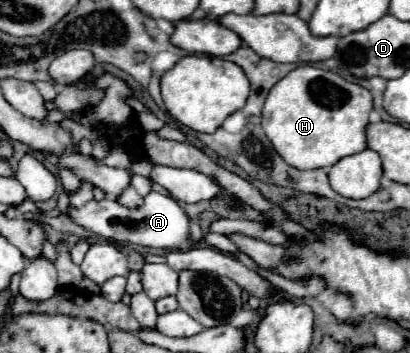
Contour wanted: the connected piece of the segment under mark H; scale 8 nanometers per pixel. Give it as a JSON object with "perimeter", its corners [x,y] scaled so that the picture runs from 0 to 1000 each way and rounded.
{"perimeter":[[[729,187],[680,227],[641,306],[641,368],[676,419],[676,436],[729,482],[802,476],[841,442],[895,419],[890,363],[910,272],[885,244],[856,238],[841,221],[763,187]]]}

